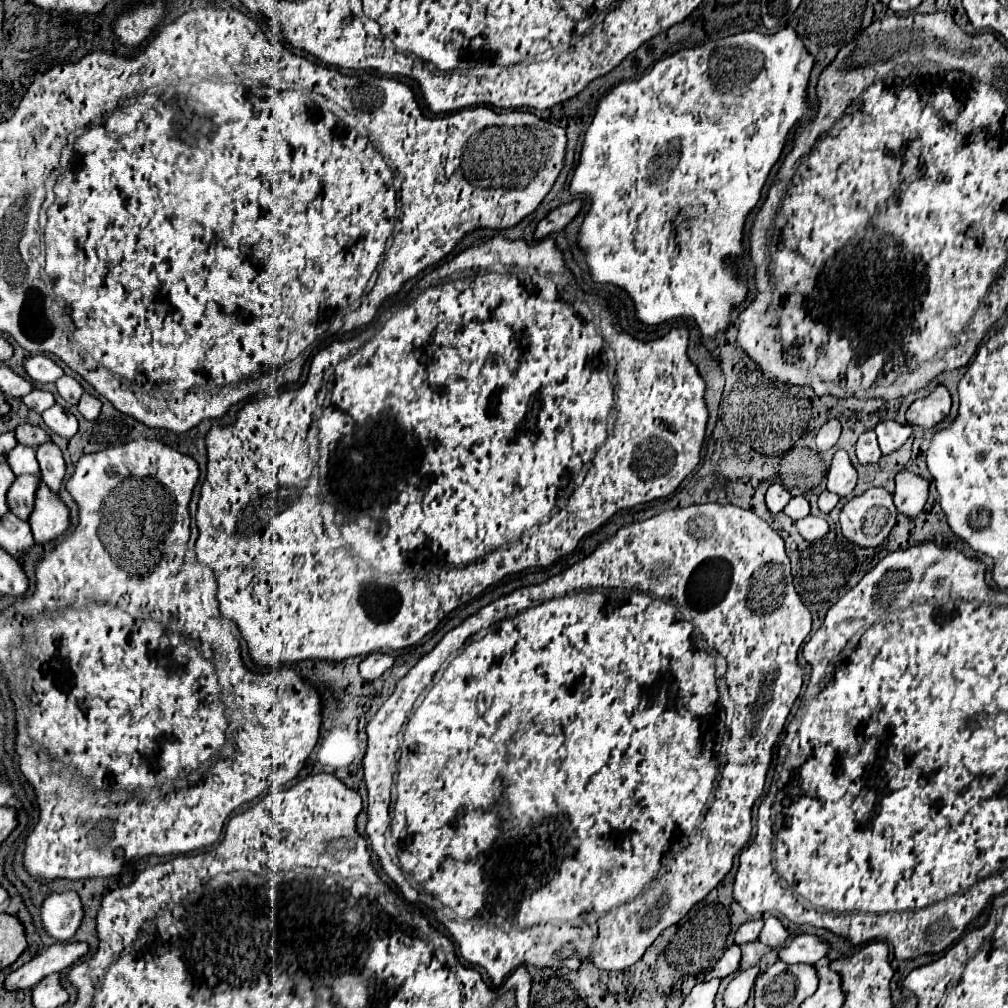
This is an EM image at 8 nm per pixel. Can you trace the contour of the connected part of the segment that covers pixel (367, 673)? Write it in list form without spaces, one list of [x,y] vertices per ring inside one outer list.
[[[373,652],[359,664],[359,672],[365,680],[375,680],[391,666],[393,666],[393,656],[383,652]]]

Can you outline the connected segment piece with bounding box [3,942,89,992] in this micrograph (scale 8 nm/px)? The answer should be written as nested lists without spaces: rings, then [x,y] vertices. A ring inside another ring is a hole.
[[[67,942],[67,944],[53,944],[45,952],[37,954],[33,960],[17,968],[5,978],[5,990],[29,990],[45,976],[61,972],[75,964],[81,956],[89,952],[85,942]]]

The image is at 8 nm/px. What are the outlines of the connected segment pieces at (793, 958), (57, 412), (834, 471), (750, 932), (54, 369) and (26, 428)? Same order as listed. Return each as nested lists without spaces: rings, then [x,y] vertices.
[[[797,936],[789,946],[779,950],[779,960],[785,964],[799,964],[799,962],[809,962],[815,964],[829,952],[829,944],[819,940],[817,936]]]
[[[59,404],[51,406],[49,410],[45,410],[43,412],[43,420],[55,434],[59,434],[63,438],[71,438],[73,434],[77,434],[77,428],[79,428],[77,418],[69,410],[59,406]]]
[[[837,450],[831,468],[827,474],[827,490],[837,496],[847,496],[857,484],[857,470],[851,466],[851,460],[845,450]]]
[[[761,918],[745,922],[745,924],[735,932],[735,944],[745,944],[745,942],[757,940],[761,928],[763,928],[763,920],[761,920]]]
[[[37,354],[37,356],[31,356],[29,360],[25,360],[23,368],[31,380],[41,382],[41,384],[55,382],[59,376],[63,376],[63,370],[43,354]]]
[[[19,424],[15,428],[15,436],[19,440],[19,444],[25,444],[25,446],[31,446],[31,448],[37,448],[39,444],[47,442],[49,436],[43,428],[39,426],[31,426],[31,424]]]

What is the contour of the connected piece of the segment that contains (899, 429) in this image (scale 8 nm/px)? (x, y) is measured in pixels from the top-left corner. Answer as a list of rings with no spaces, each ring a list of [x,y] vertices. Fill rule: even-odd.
[[[881,420],[877,424],[875,432],[877,432],[881,452],[891,454],[893,450],[897,450],[897,448],[901,448],[905,444],[905,440],[911,434],[911,426],[909,424],[899,424],[895,420]]]

